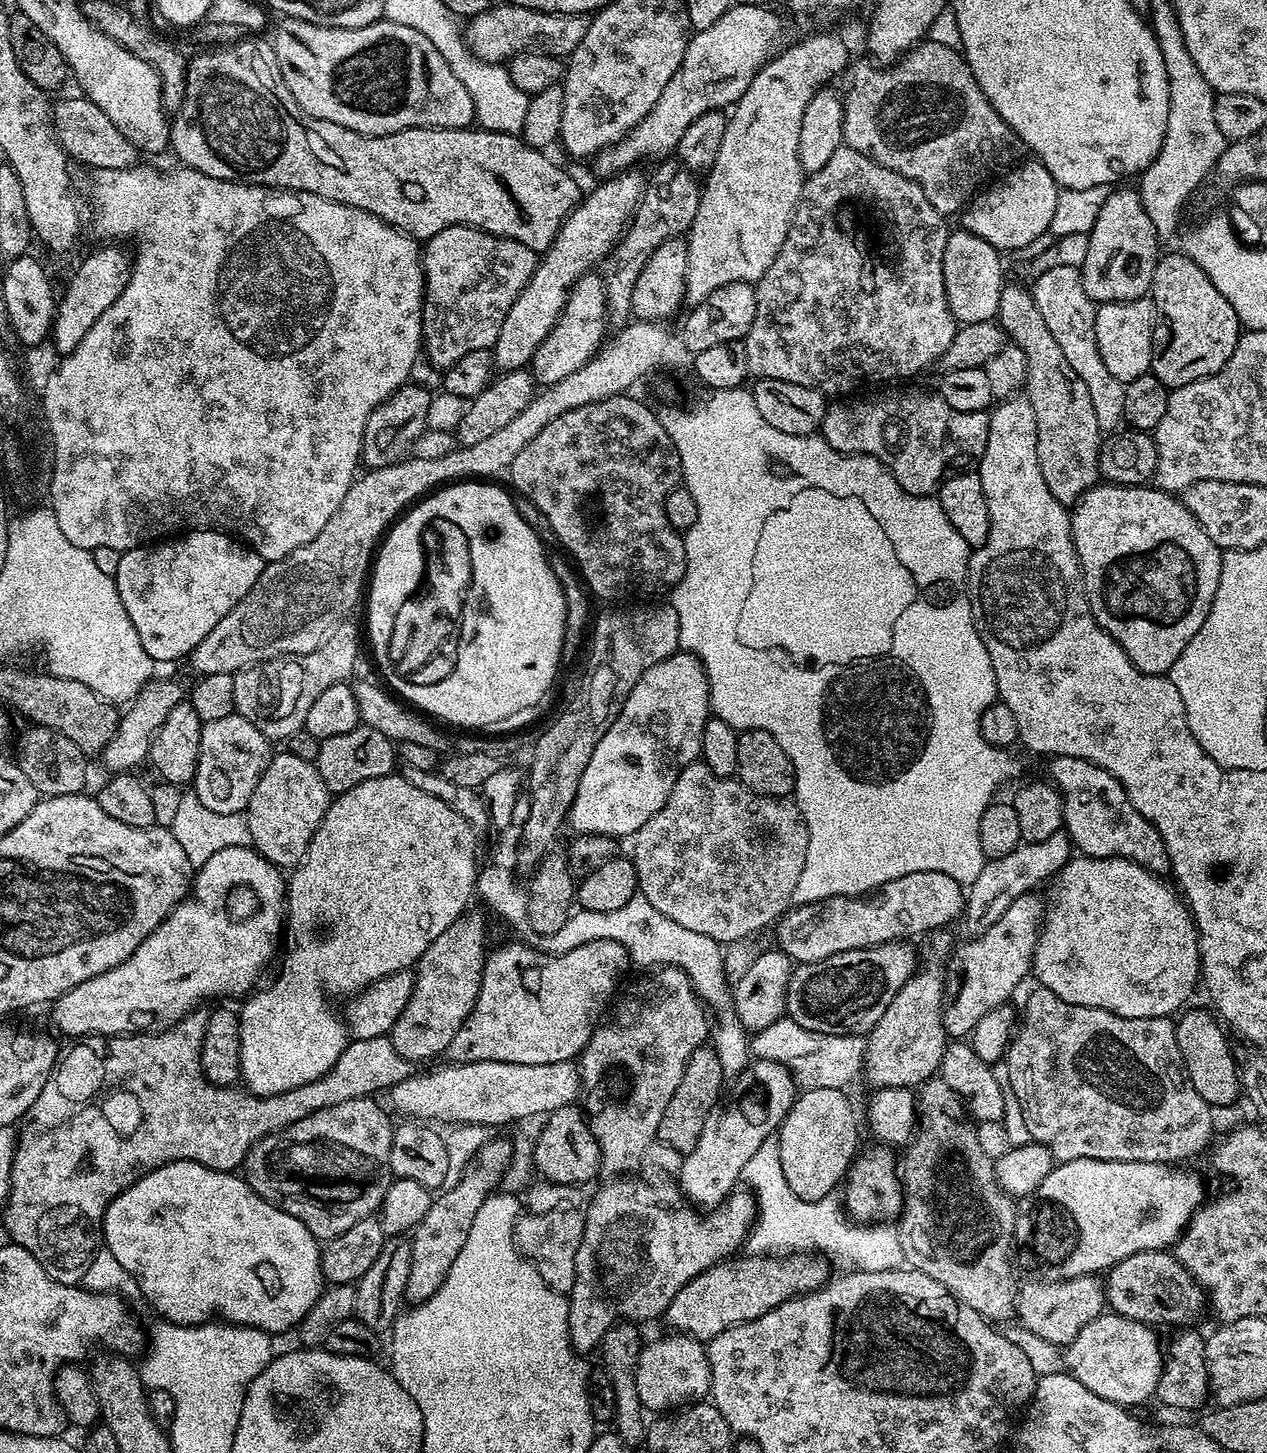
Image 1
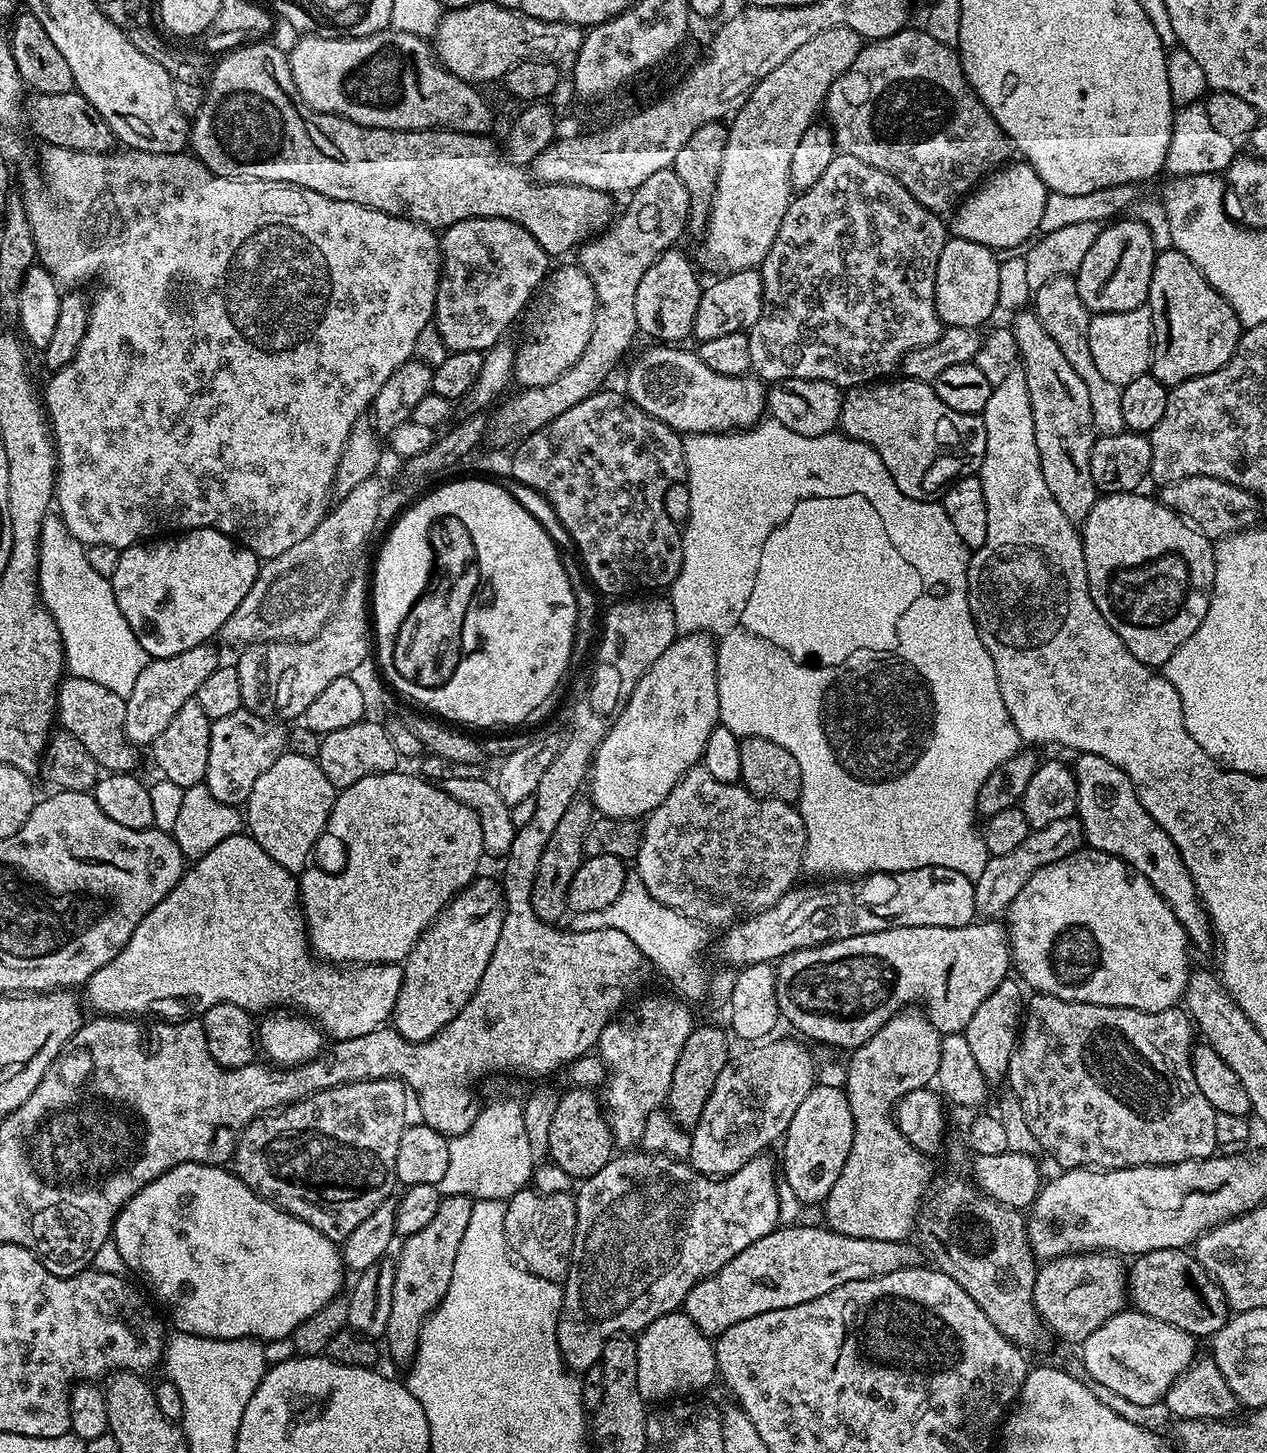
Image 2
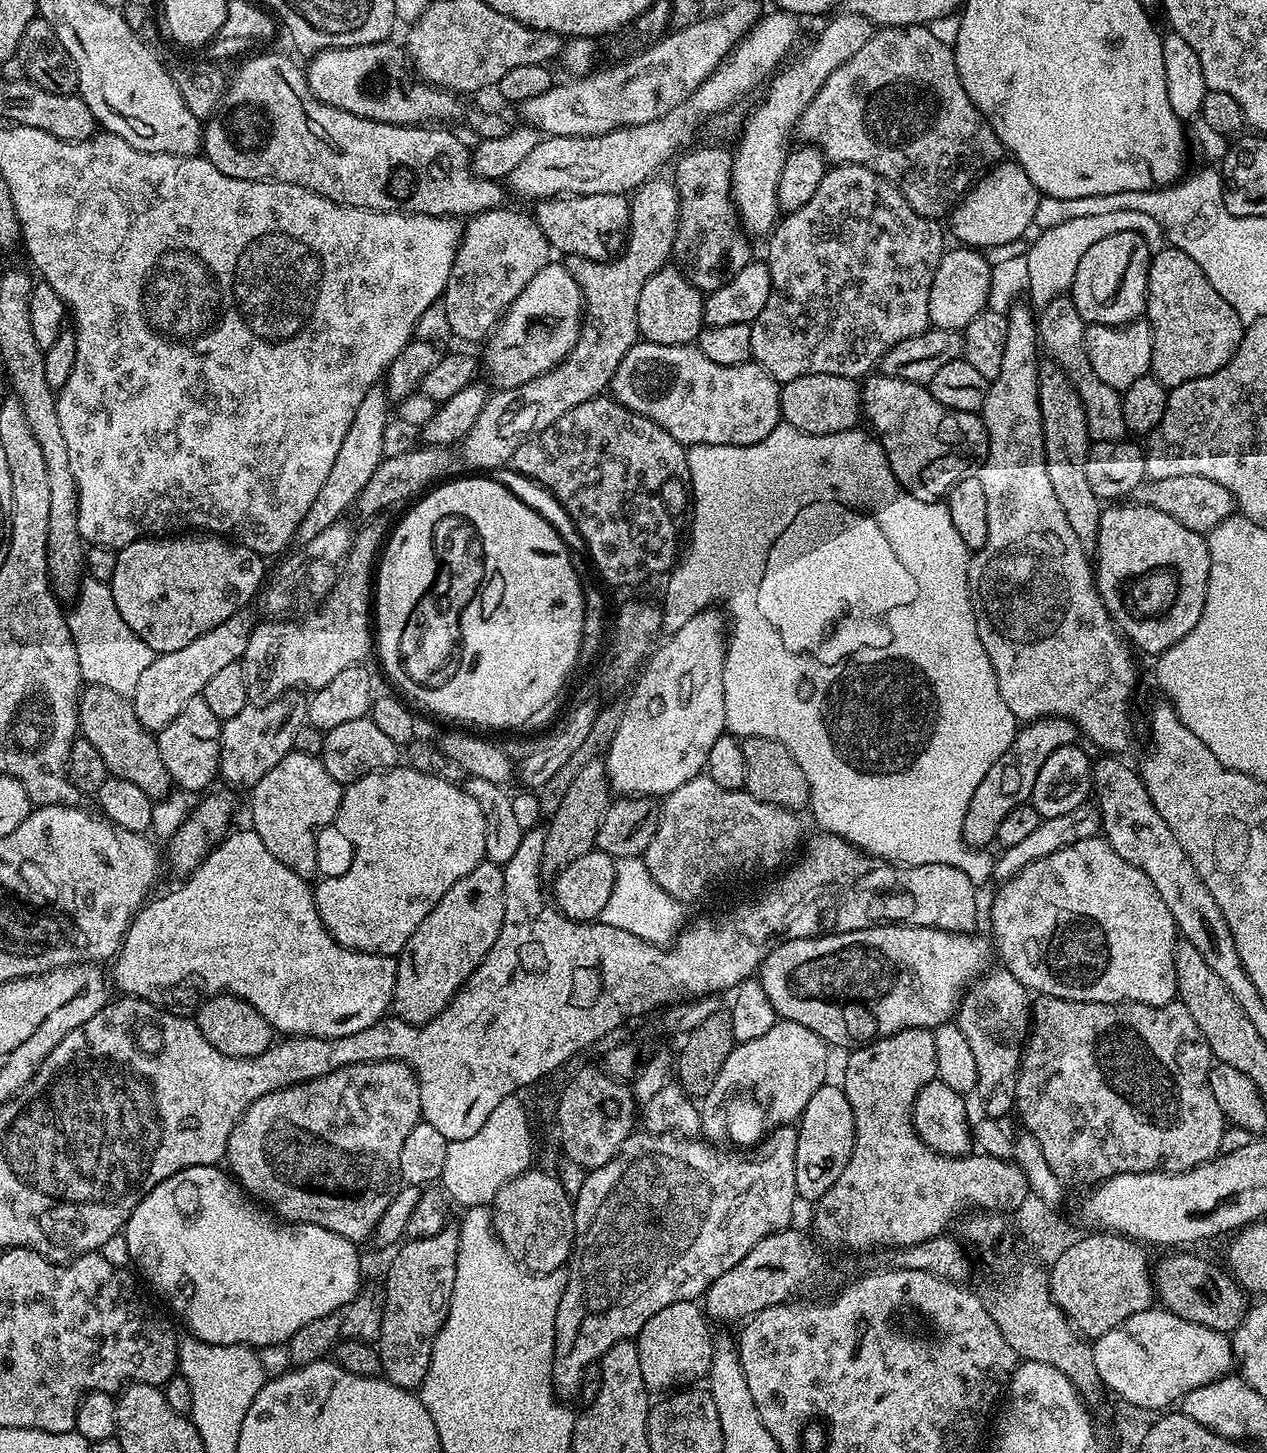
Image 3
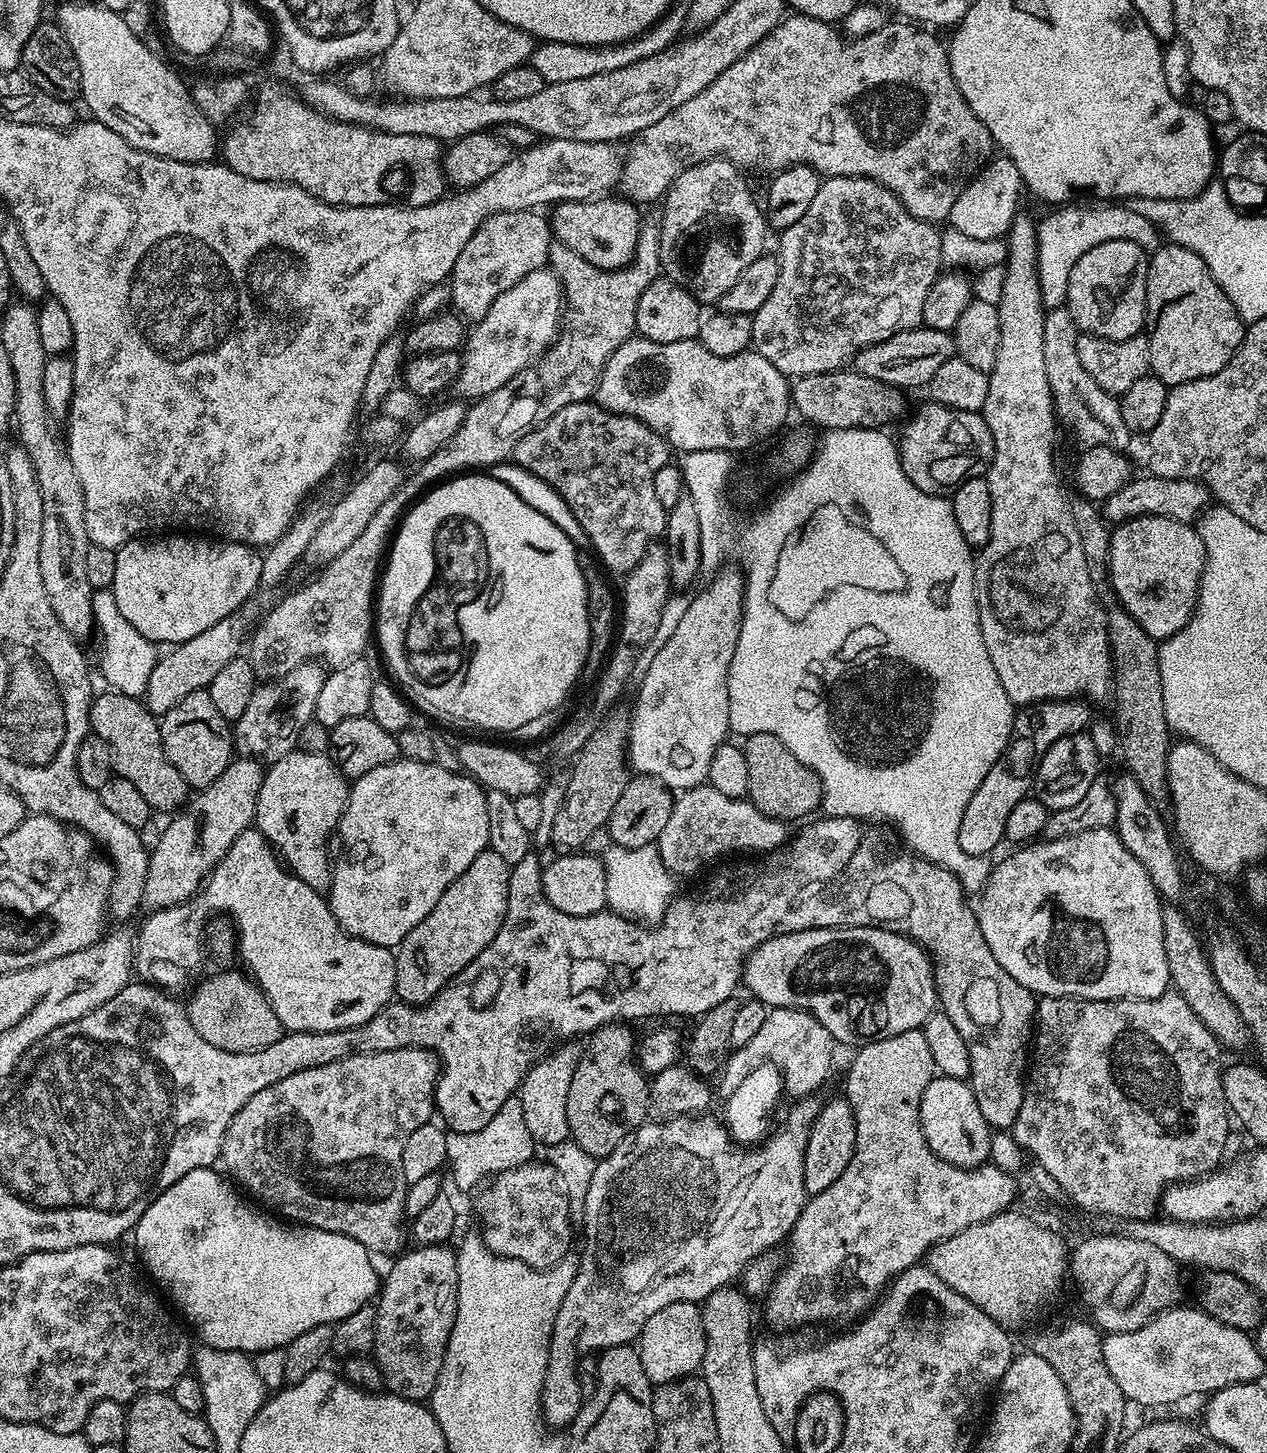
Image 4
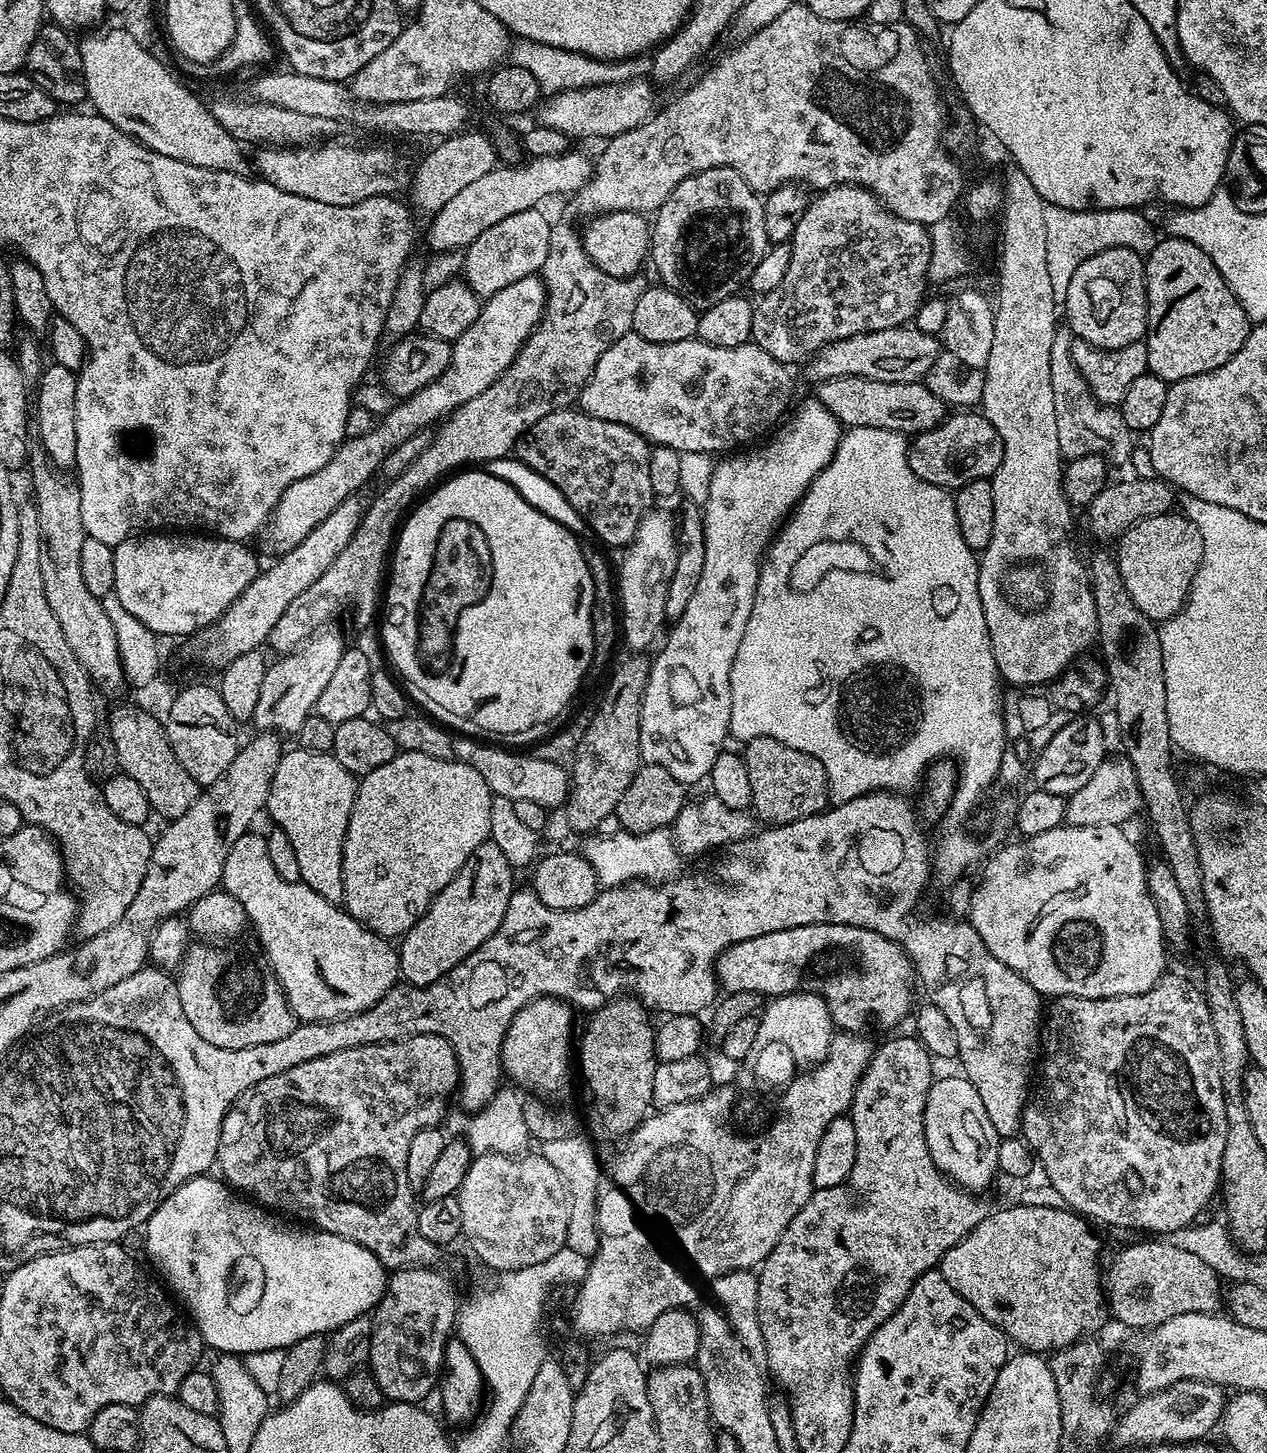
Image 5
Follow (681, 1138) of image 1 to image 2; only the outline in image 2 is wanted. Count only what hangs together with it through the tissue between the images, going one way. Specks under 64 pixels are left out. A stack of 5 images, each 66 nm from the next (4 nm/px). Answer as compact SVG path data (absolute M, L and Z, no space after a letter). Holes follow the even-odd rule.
M716 1024L693 1027L690 1038L686 1038L686 1046L682 1046L682 1054L678 1054L678 1066L674 1066L674 1078L668 1091L666 1108L672 1119L685 1130L696 1127L698 1118L702 1118L702 1109L706 1107L706 1098L710 1098L714 1082L718 1082L718 1074L722 1074L724 1067L730 1063L730 1036L725 1029L724 1032Z

